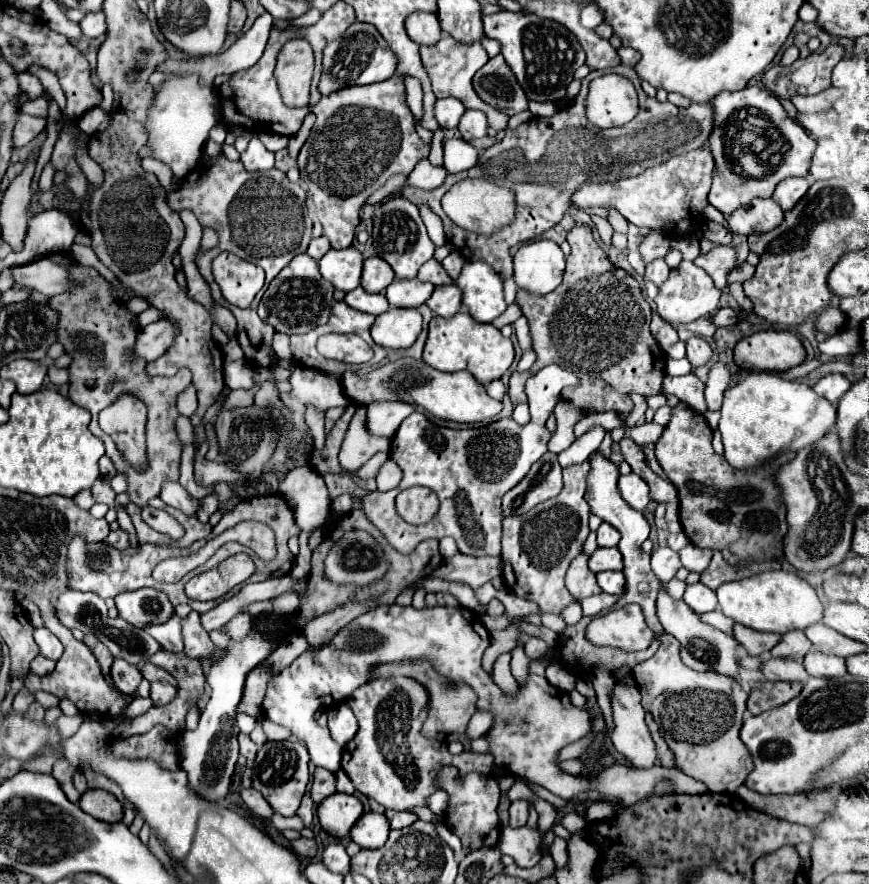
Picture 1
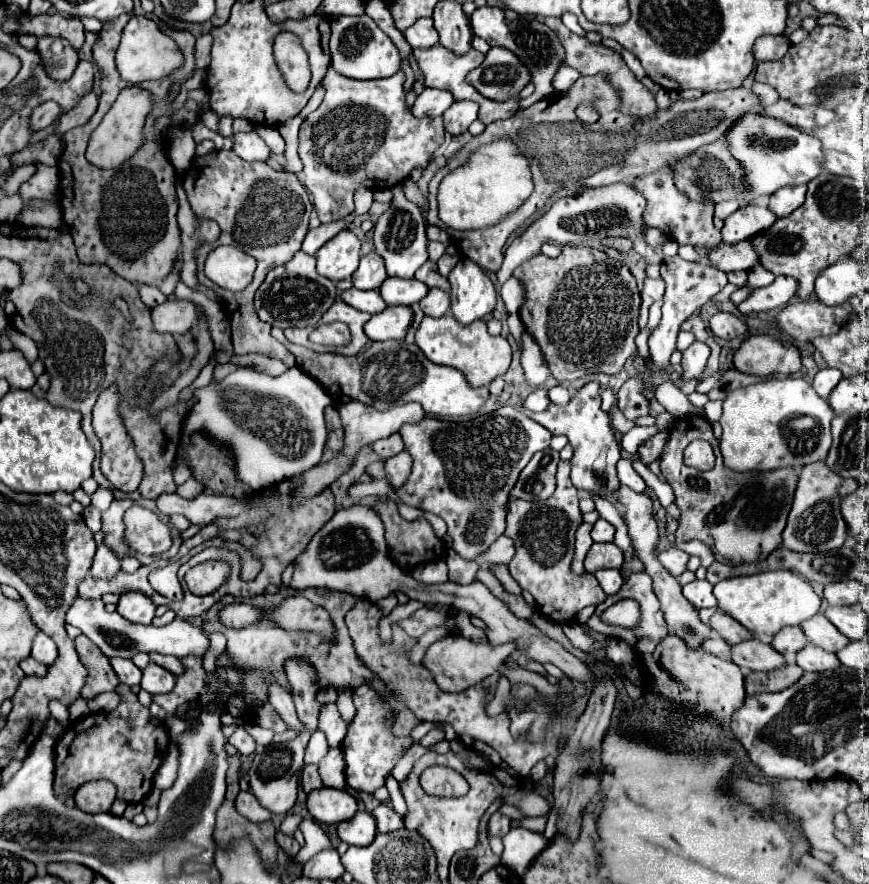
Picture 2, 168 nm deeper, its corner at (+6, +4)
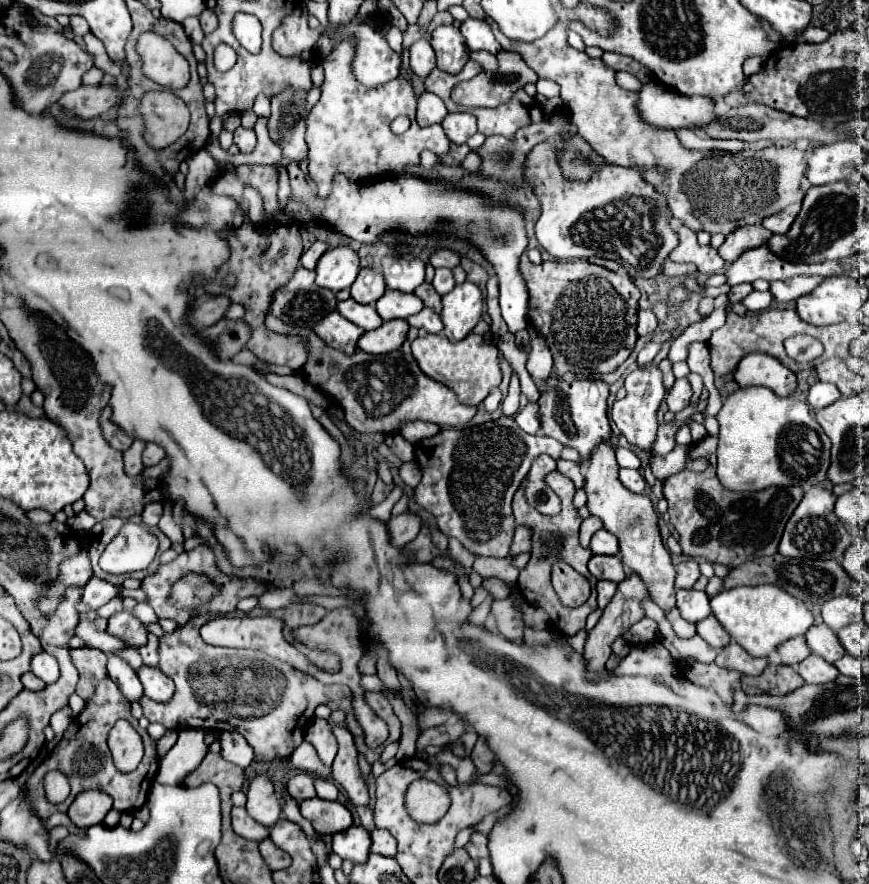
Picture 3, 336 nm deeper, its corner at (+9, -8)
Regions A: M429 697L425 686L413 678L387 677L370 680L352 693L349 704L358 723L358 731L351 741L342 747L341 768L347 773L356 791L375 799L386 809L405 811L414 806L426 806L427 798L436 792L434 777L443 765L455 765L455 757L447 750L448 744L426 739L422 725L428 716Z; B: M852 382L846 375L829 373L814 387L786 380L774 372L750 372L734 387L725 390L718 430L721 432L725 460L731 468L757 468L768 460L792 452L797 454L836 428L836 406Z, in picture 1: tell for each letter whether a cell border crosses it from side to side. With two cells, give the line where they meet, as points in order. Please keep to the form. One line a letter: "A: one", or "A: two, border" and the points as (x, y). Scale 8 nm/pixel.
A: one
B: two, border (811, 388), (823, 396), (835, 406)

